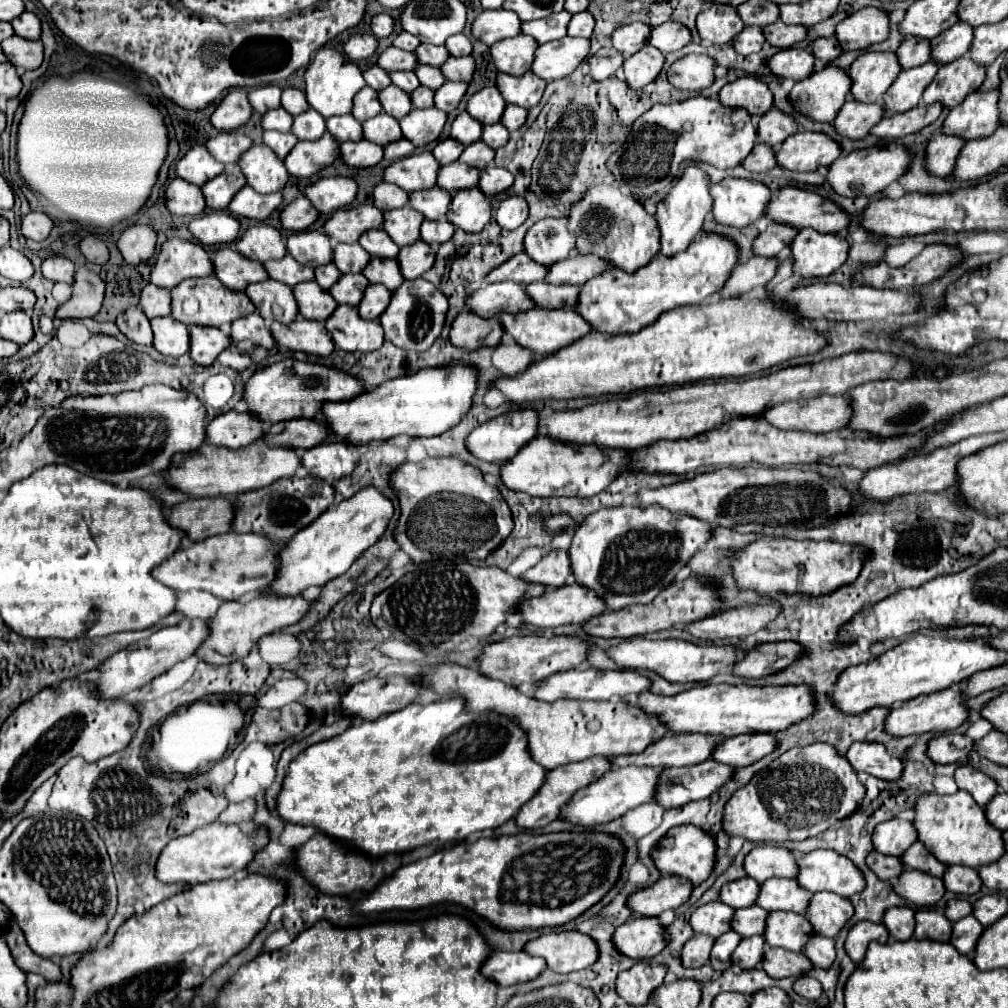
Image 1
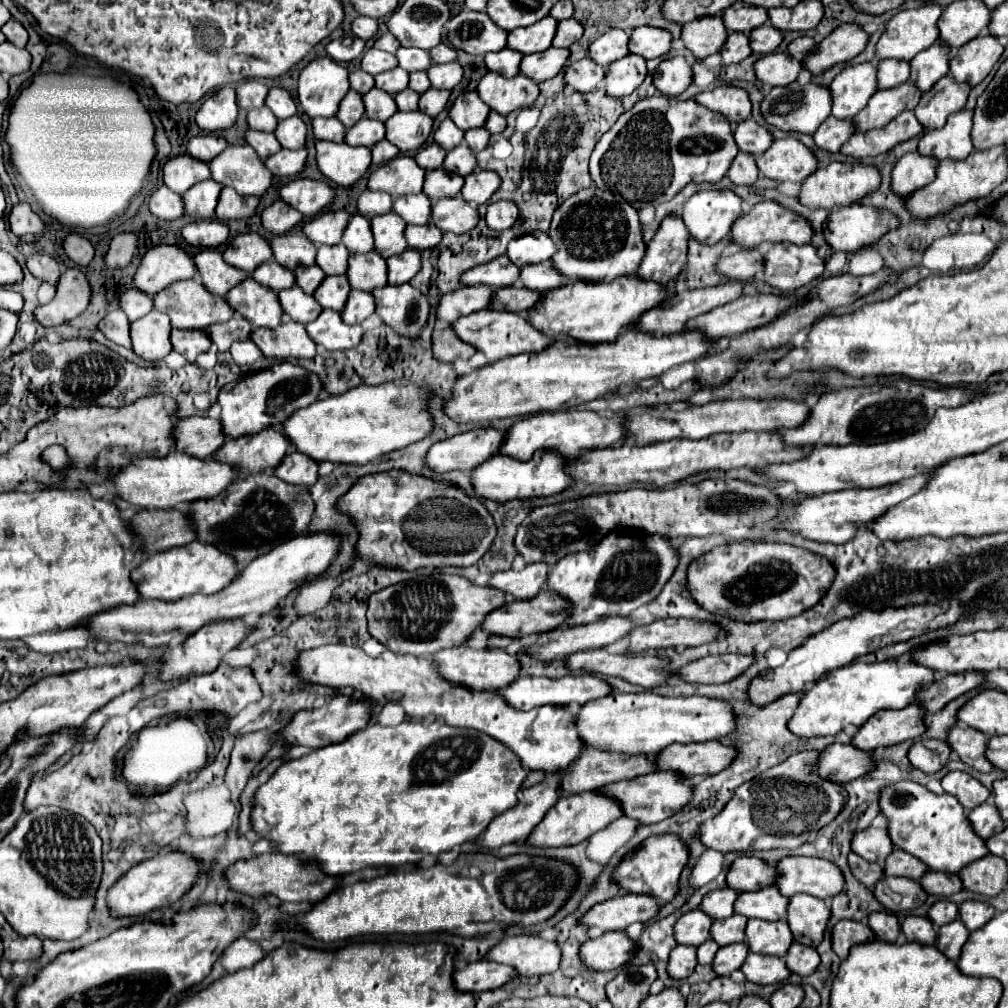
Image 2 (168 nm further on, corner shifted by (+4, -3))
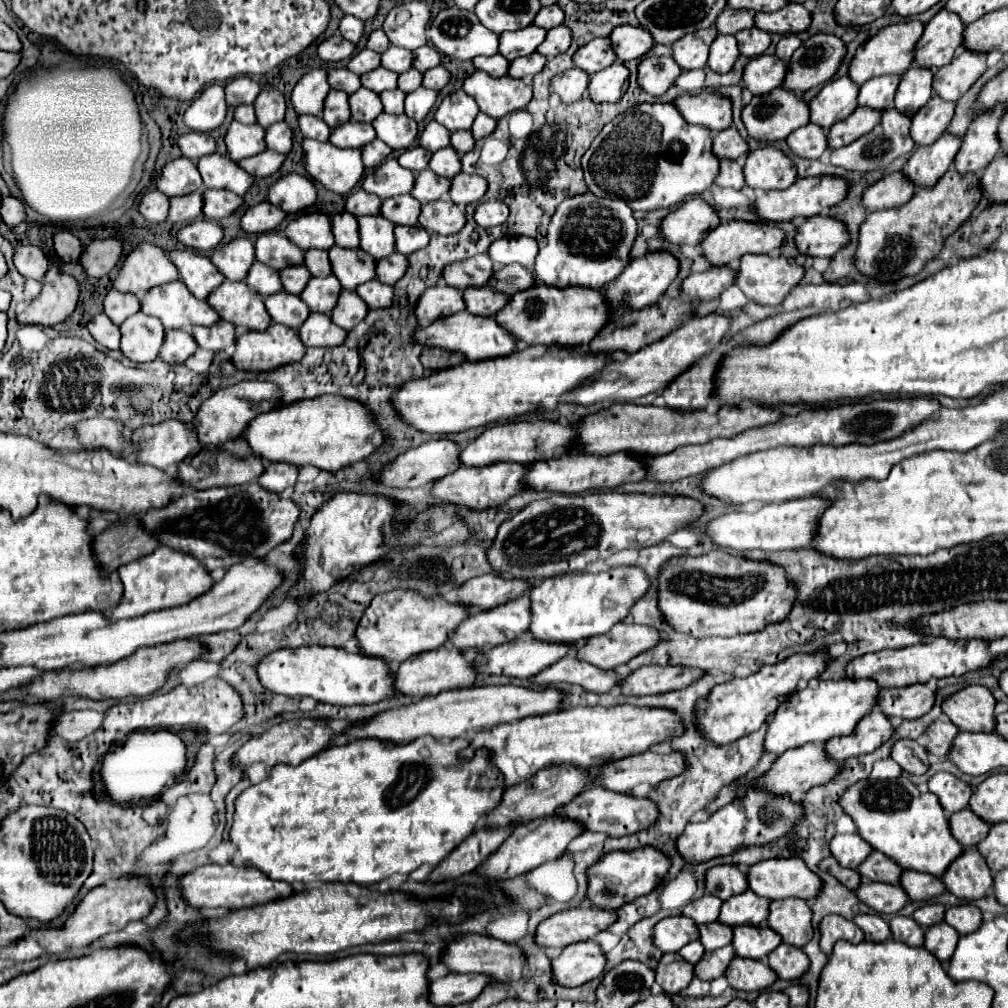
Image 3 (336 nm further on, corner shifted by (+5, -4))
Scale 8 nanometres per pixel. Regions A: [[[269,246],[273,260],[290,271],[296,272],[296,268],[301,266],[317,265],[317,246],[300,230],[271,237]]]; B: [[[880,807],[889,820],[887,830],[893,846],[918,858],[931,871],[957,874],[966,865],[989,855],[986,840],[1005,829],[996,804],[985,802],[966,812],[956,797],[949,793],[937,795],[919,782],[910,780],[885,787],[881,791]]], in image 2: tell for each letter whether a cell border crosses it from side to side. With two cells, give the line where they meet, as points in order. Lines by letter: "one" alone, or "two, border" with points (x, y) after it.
A: one
B: two, border (967, 812), (968, 822), (971, 827), (985, 840)

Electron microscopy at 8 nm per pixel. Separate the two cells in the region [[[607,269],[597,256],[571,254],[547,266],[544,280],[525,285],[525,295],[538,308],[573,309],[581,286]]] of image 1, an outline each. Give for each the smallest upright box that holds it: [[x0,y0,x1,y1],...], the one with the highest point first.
[[544,254,609,286],[525,280,581,309]]

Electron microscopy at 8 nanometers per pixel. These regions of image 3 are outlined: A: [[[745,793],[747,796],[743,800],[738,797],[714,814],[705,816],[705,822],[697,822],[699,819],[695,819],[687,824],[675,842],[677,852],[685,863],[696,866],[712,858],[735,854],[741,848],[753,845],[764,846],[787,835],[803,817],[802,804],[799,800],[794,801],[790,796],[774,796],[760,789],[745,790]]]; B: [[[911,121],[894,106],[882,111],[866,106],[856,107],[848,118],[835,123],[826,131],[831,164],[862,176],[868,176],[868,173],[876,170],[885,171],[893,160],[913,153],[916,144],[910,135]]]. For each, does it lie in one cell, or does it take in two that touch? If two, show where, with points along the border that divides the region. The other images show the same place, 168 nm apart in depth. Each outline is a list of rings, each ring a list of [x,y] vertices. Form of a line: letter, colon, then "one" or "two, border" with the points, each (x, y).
A: one
B: two, border (882, 111), (878, 121), (869, 131), (849, 143), (836, 148), (831, 153)

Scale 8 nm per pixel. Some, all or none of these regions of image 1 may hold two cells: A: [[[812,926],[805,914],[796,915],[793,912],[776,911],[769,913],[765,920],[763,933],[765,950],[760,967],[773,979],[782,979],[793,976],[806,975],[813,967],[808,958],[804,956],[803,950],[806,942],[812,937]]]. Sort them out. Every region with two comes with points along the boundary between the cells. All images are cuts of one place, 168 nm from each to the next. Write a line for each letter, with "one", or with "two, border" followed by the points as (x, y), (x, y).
A: two, border (766, 946), (781, 946), (790, 951), (800, 951), (802, 953)

